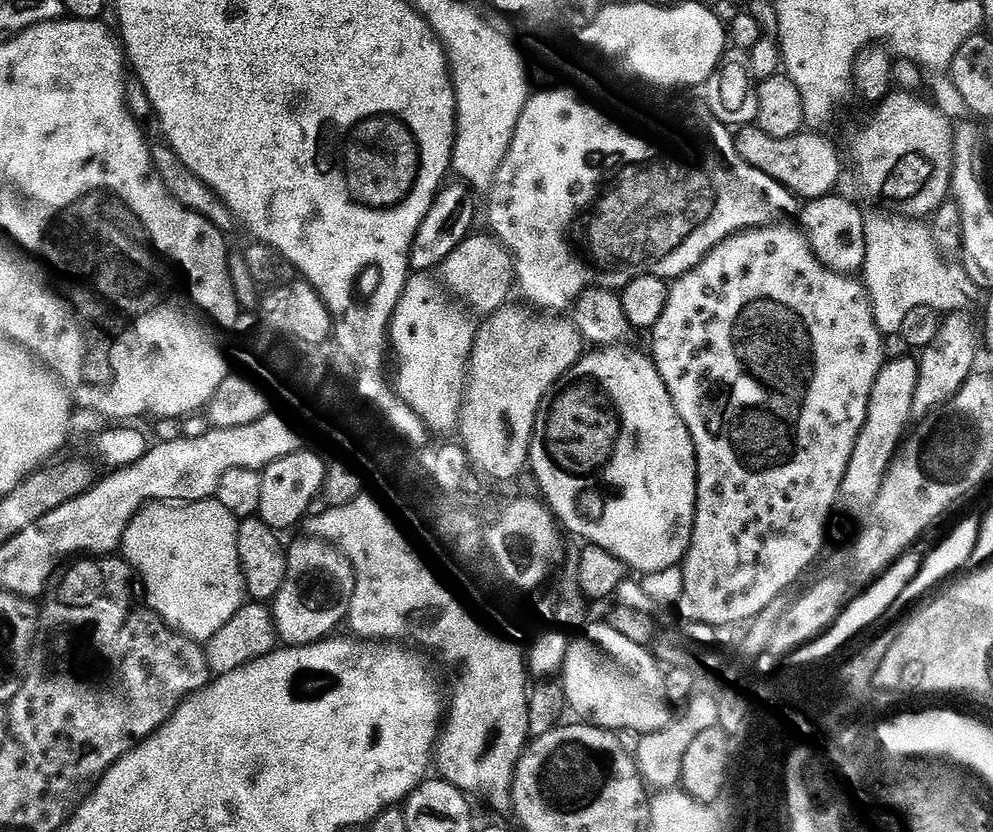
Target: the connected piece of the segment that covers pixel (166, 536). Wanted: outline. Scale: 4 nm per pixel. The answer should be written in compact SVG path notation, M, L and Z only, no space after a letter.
M214 498L211 500L194 500L191 502L153 502L141 508L136 513L135 518L130 522L127 534L124 535L122 556L138 573L146 596L146 591L148 591L149 597L147 596L147 599L153 605L158 606L158 611L164 617L164 621L170 627L183 632L185 636L197 642L211 641L218 634L218 630L222 630L222 626L226 626L226 622L230 622L230 618L234 618L234 614L238 614L238 610L243 608L246 603L244 571L240 565L240 555L238 554L238 521L236 517L230 514L230 510L226 510L226 506L222 506Z

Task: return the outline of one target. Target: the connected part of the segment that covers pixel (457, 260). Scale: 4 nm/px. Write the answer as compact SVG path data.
M486 232L470 235L459 244L454 252L447 256L440 267L440 274L445 282L459 295L467 305L485 314L491 314L509 301L512 288L516 286L515 255L499 237Z

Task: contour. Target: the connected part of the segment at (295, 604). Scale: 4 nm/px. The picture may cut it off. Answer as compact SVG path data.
M315 534L307 538L294 541L287 549L288 577L274 608L279 639L288 646L316 644L331 637L339 629L336 627L347 621L352 611L352 596L356 593L356 575L340 549Z

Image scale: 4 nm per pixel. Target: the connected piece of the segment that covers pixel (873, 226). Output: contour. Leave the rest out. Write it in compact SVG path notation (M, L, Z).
M899 211L876 212L865 215L866 258L862 269L862 280L872 297L872 311L876 314L876 325L885 333L903 329L906 314L914 308L934 308L937 313L964 312L967 304L976 300L977 281L967 276L956 264L947 264L945 253L936 242L931 227L923 219L905 216Z

